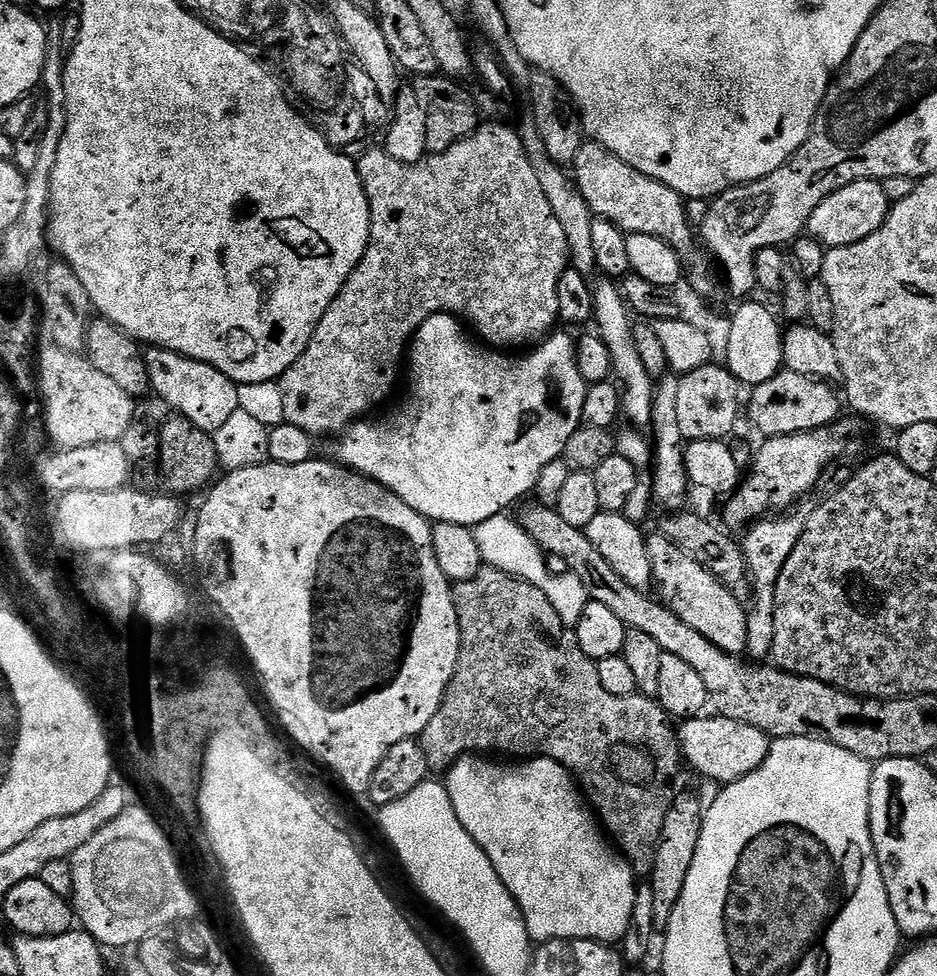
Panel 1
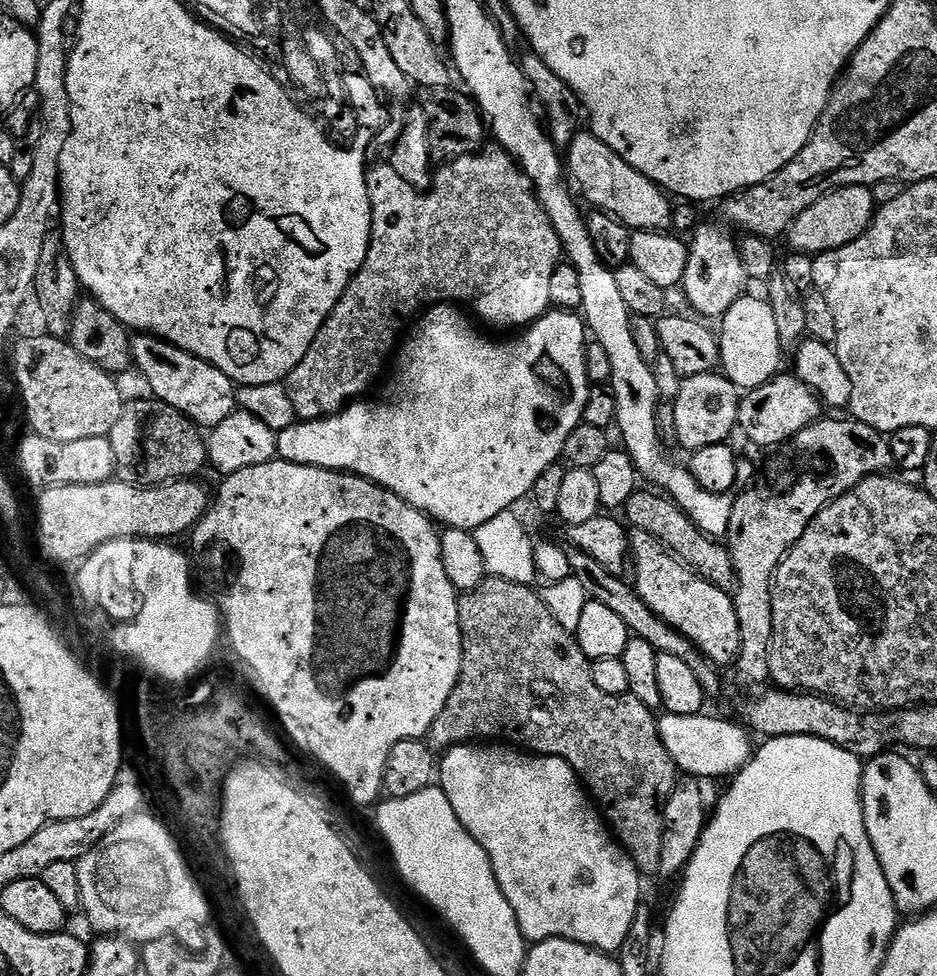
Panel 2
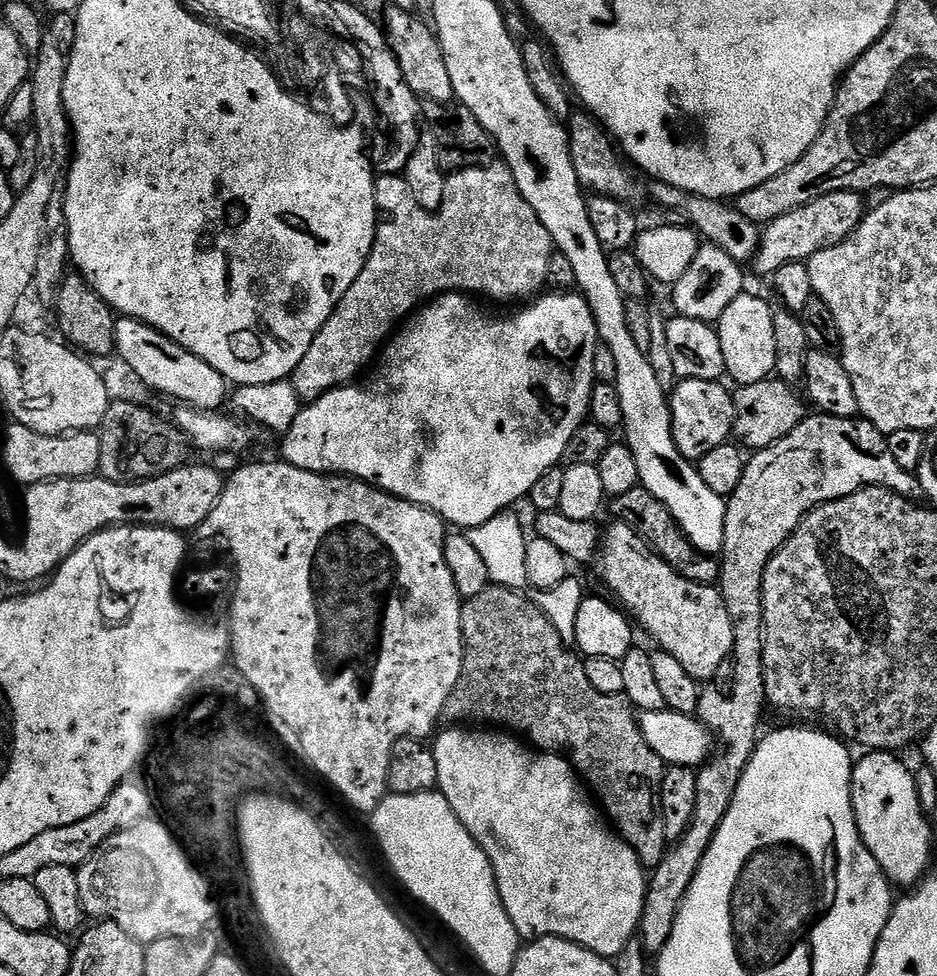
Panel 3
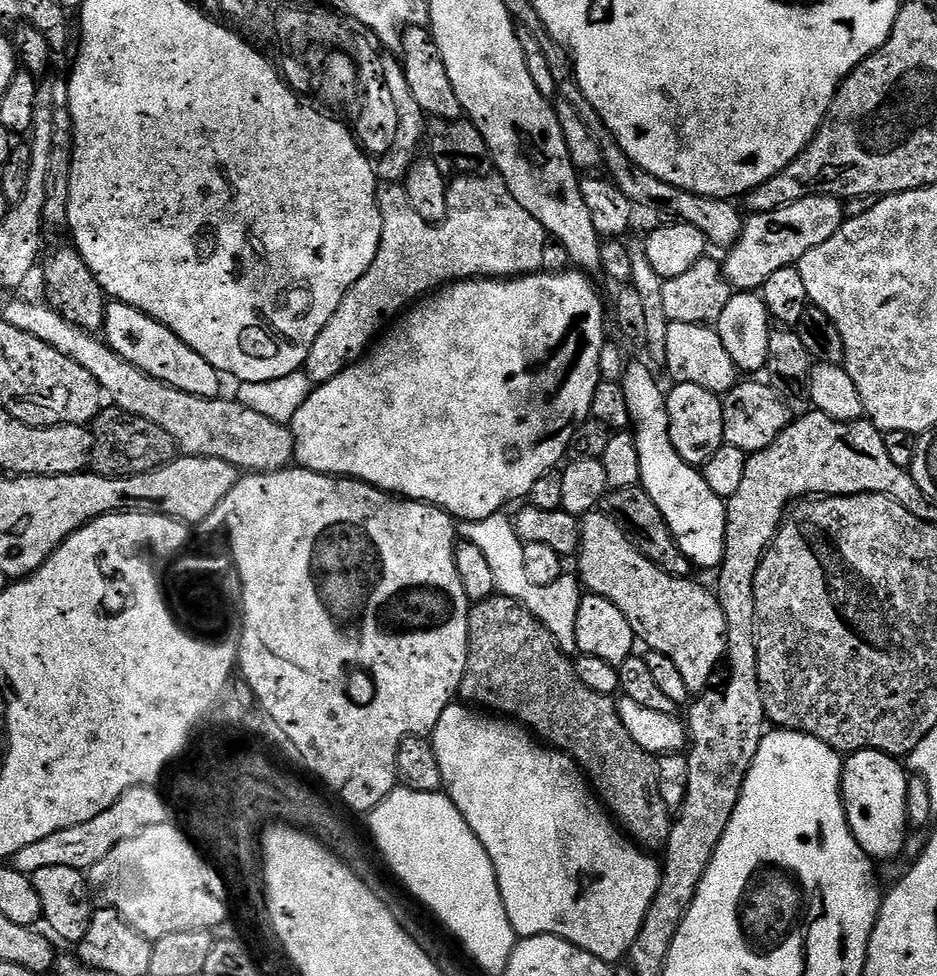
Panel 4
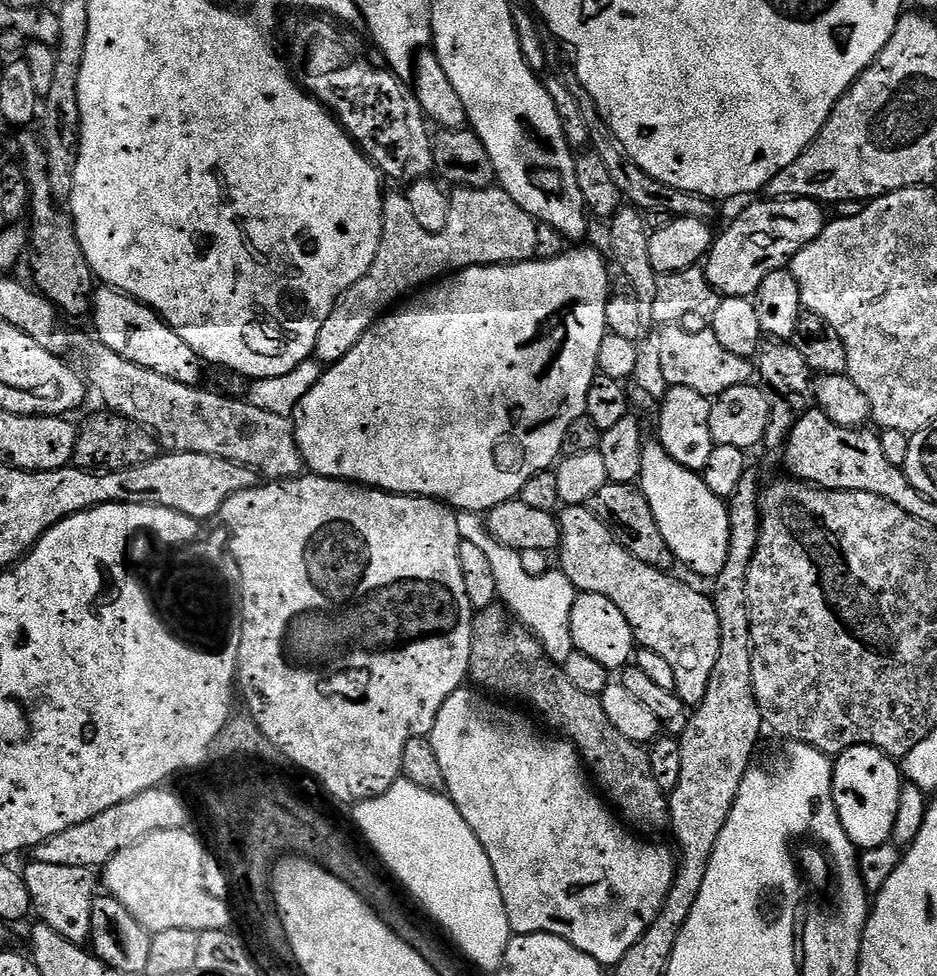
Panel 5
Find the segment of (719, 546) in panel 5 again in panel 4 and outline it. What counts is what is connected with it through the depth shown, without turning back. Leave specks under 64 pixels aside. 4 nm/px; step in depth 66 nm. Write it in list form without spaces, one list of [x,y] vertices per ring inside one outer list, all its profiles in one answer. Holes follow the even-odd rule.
[[[629,363],[624,370],[624,393],[626,394],[626,410],[632,423],[630,431],[636,438],[638,446],[638,462],[640,463],[639,487],[654,498],[654,506],[662,510],[662,518],[666,518],[666,526],[670,526],[670,534],[674,542],[686,554],[686,558],[697,569],[719,569],[724,557],[726,542],[725,501],[710,486],[706,486],[706,478],[699,467],[687,464],[674,450],[670,442],[668,402],[665,389],[656,385],[653,369],[647,363]]]

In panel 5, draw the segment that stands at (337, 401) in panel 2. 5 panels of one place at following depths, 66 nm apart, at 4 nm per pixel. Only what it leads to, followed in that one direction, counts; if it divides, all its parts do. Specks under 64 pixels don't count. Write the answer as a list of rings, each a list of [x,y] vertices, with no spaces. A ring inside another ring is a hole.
[[[457,187],[451,198],[446,230],[427,232],[414,219],[407,195],[400,193],[399,196],[392,192],[384,196],[384,225],[378,254],[374,254],[370,270],[366,270],[366,274],[362,274],[362,278],[358,278],[358,282],[338,298],[334,310],[330,310],[330,318],[326,318],[322,325],[314,353],[321,365],[327,366],[346,358],[362,334],[409,294],[464,268],[477,268],[483,264],[517,264],[536,256],[538,221],[535,216],[526,214],[526,210],[522,210],[522,206],[518,206],[518,202],[514,202],[503,188]]]

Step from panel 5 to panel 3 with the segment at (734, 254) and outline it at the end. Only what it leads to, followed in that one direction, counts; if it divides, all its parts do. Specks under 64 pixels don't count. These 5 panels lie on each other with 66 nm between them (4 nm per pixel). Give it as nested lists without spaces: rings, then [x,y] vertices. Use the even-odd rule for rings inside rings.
[[[831,192],[820,196],[793,212],[787,212],[763,225],[754,253],[754,264],[764,275],[771,277],[782,266],[790,262],[807,262],[818,250],[826,250],[835,244],[841,244],[864,219],[866,209],[864,197],[858,192]]]

